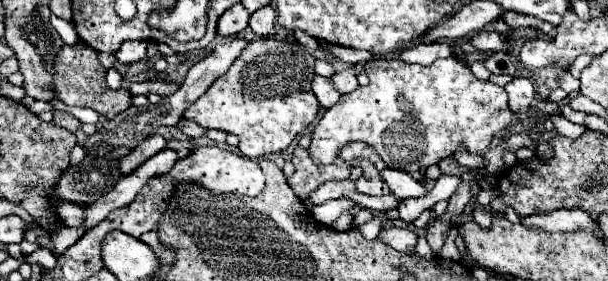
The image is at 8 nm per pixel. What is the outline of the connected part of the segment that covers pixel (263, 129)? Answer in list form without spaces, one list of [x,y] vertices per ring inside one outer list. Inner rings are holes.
[[[255,39],[215,83],[183,113],[205,129],[219,129],[239,137],[239,151],[249,157],[265,157],[283,151],[291,141],[313,125],[319,113],[317,97],[311,93],[315,59],[297,41]]]

